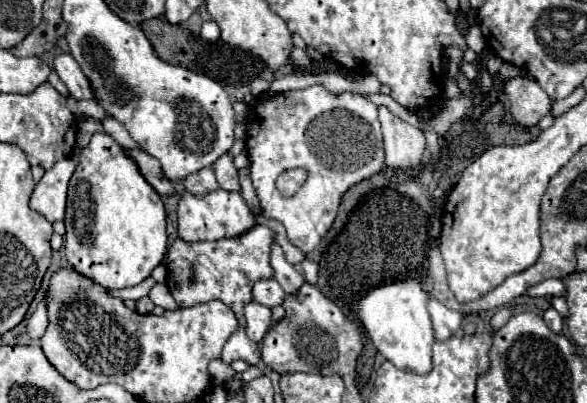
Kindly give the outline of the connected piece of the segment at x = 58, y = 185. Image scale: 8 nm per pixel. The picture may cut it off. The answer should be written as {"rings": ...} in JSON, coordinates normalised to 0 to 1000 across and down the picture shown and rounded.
{"rings":[[[111,392],[94,402],[90,417],[80,422],[77,437],[60,462],[49,501],[53,521],[77,536],[83,551],[107,546],[114,511],[114,467],[124,427],[128,427],[124,397]]]}

